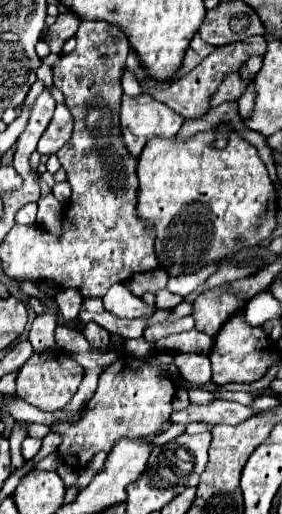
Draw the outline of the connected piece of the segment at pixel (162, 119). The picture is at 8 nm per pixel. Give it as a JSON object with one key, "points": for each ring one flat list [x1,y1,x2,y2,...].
{"points":[[140,93,138,97,122,95,120,125,126,147,134,157,140,155,150,137,174,137,184,121,186,119,180,113,168,109,168,105,152,99,146,93]]}

